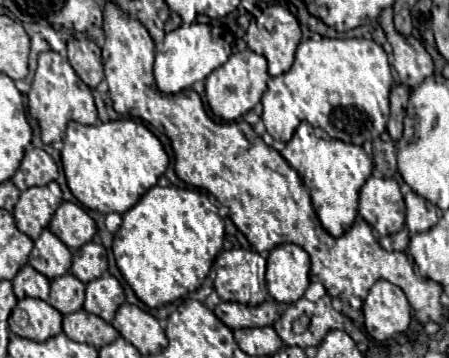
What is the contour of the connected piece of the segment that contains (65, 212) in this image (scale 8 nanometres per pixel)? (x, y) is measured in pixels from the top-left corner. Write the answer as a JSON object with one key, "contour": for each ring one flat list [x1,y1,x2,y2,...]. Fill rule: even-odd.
{"contour":[[62,202,60,208,54,212,54,218,48,224,50,232,56,234,68,248,76,250,82,244,90,242,96,234,96,224,88,216,84,208,72,202]]}

